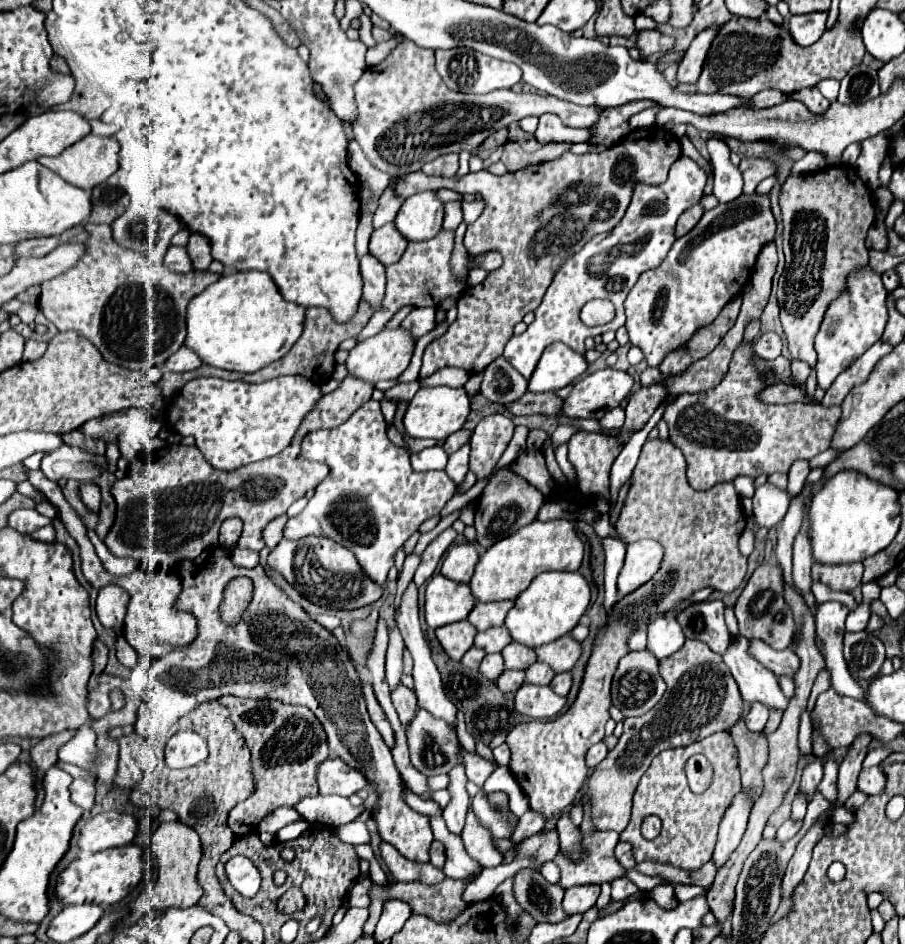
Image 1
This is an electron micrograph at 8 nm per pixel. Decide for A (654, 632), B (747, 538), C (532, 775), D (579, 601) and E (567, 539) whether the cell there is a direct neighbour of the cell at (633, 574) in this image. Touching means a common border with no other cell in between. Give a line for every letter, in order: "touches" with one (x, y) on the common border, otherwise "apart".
A: apart
B: apart
C: touches (659, 561)
D: apart
E: apart

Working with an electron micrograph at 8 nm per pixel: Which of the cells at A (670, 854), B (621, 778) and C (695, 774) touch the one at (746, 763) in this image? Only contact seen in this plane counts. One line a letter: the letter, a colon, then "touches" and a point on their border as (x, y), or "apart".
A: touches (738, 757)
B: touches (738, 718)
C: apart

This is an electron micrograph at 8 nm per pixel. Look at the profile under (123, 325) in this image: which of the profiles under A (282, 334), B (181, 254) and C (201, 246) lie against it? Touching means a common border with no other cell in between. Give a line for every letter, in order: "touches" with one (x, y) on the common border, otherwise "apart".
A: touches (190, 300)
B: touches (176, 271)
C: touches (200, 269)

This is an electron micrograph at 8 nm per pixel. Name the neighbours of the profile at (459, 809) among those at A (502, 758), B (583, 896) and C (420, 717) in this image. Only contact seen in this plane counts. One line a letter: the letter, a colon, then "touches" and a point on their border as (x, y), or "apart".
A: apart
B: apart
C: touches (451, 766)

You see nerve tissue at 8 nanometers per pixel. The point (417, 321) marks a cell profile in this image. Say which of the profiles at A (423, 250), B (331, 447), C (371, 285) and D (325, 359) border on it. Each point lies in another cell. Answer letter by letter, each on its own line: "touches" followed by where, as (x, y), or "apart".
A: touches (425, 307)
B: apart
C: apart
D: apart

